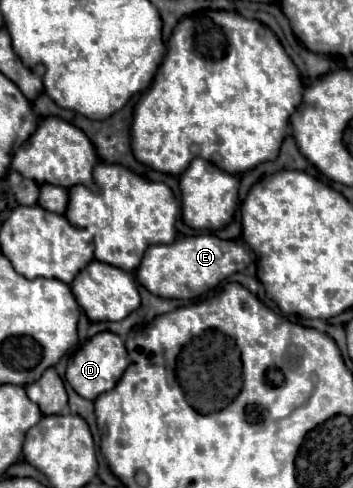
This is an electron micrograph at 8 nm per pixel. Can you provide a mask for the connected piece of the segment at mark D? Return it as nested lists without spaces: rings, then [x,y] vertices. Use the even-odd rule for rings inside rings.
[[[98,332],[82,348],[78,348],[76,354],[70,356],[66,380],[82,398],[94,400],[96,396],[110,390],[120,380],[126,366],[128,366],[128,356],[126,356],[126,348],[124,348],[122,338],[114,332]]]

